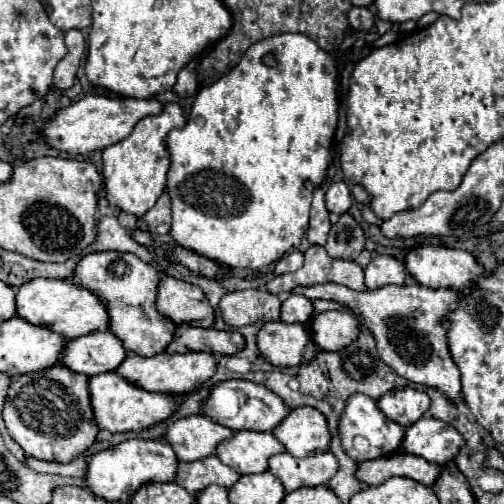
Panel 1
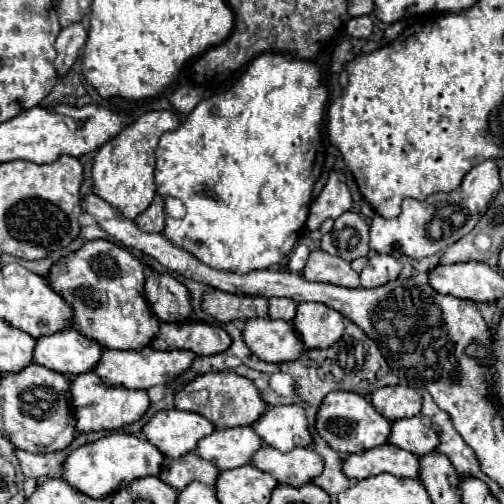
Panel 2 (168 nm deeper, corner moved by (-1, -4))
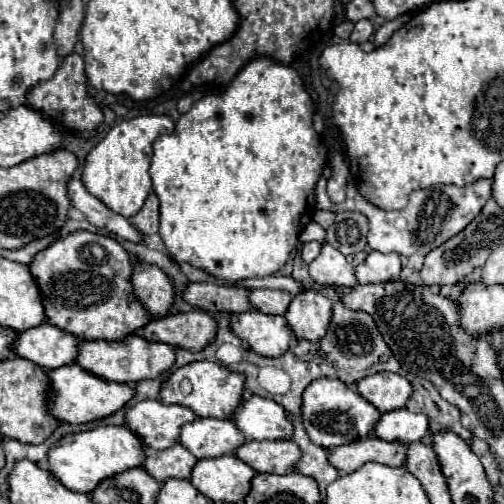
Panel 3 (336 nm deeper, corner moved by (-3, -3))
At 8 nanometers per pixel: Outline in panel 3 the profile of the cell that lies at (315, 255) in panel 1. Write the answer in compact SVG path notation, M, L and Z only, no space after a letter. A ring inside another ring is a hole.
M324 244L320 254L308 266L310 278L318 284L330 286L356 286L354 268L348 264L346 256L338 252L334 246Z

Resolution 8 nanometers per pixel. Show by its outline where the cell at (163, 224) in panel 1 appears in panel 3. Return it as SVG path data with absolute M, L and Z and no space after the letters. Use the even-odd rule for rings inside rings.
M152 192L142 210L130 218L130 222L144 234L144 236L150 236L150 234L156 234L158 232L158 220L160 220L160 204L158 204L158 196Z

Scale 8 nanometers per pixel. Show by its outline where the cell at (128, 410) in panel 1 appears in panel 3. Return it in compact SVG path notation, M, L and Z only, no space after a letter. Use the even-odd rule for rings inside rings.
M78 364L62 366L56 370L50 370L50 382L54 390L54 404L50 412L56 420L68 422L68 424L88 424L106 416L112 416L116 410L120 410L128 400L136 396L136 390L130 384L110 384L108 380L102 380Z

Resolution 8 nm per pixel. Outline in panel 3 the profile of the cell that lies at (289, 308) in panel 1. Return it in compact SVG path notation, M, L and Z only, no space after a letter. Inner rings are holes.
M262 288L262 290L250 290L250 300L260 312L282 316L282 314L286 314L286 310L290 306L292 296L282 290Z

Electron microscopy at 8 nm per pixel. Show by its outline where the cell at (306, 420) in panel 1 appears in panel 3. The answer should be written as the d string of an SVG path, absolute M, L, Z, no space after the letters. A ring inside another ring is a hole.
M260 396L246 398L232 420L248 440L290 440L294 434L290 414L274 400Z

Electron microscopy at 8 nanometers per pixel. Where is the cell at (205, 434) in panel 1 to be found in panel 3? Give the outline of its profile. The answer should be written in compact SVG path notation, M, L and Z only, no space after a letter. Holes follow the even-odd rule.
M144 400L126 412L126 426L150 448L172 448L180 438L180 428L198 416L186 406L168 406L160 400Z

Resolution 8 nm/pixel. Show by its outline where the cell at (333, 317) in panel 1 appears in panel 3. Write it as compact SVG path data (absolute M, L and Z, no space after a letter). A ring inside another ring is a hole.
M302 292L292 298L286 320L300 340L318 342L326 336L332 320L332 300L322 292Z

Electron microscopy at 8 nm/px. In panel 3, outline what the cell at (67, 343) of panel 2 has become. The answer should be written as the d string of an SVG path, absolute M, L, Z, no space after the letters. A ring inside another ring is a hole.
M44 322L42 326L20 332L14 342L14 352L44 370L54 370L74 364L78 358L78 346L80 340L76 336Z

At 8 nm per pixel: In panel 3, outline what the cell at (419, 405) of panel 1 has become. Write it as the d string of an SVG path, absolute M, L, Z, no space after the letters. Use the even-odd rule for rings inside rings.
M380 372L360 380L358 384L360 396L372 402L380 412L392 412L404 408L408 398L412 396L412 386L404 376L392 372Z

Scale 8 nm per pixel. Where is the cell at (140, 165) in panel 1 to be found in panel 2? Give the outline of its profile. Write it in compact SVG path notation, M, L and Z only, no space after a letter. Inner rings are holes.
M150 111L126 125L114 139L104 143L92 161L92 191L118 209L124 217L136 219L148 209L156 195L154 185L154 149L166 131L178 129L180 121L174 111Z

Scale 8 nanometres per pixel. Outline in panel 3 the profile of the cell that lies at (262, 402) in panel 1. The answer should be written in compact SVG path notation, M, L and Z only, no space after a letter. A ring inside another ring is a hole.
M200 360L178 368L160 390L160 400L164 404L180 404L192 408L200 418L230 418L242 406L242 392L244 392L246 376L240 372L232 372L226 366L216 362Z

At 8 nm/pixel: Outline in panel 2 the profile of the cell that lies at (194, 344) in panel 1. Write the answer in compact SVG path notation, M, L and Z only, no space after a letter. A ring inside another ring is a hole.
M200 321L162 323L158 337L152 339L154 349L186 349L194 355L216 355L230 347L230 335L218 327Z

